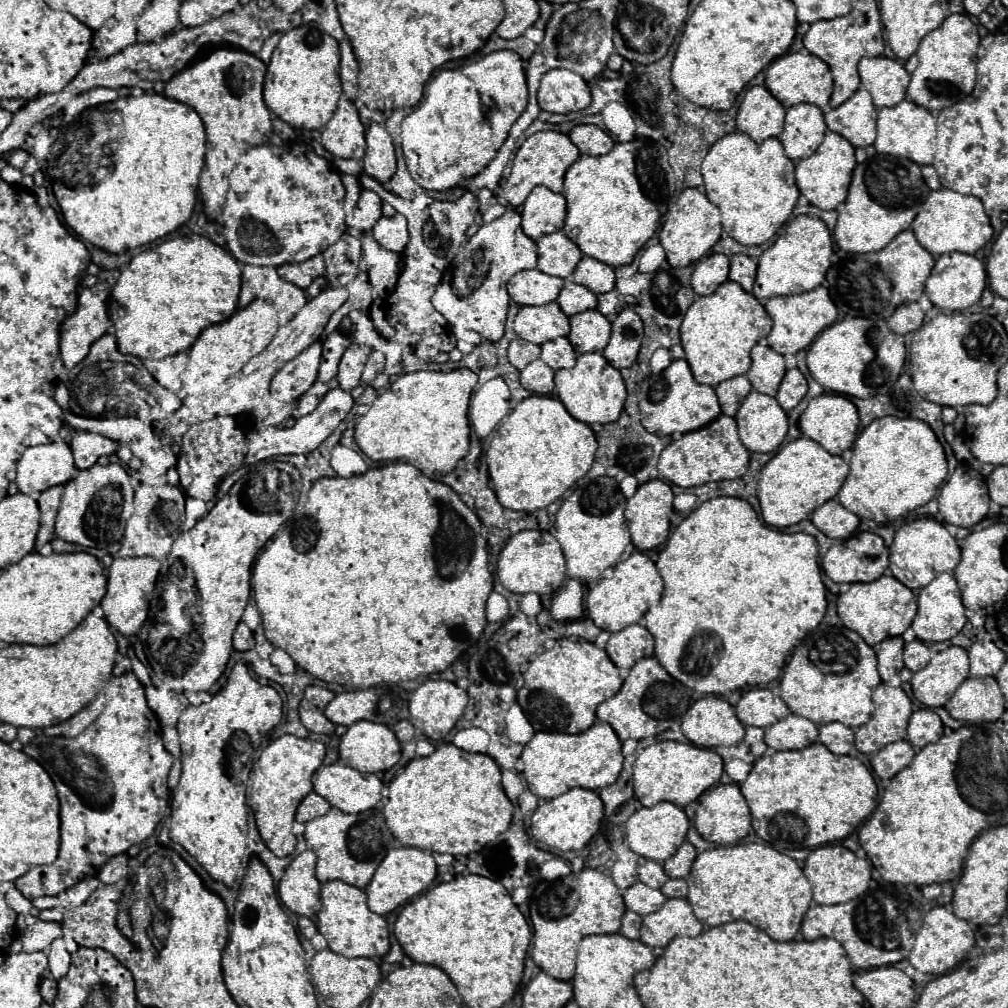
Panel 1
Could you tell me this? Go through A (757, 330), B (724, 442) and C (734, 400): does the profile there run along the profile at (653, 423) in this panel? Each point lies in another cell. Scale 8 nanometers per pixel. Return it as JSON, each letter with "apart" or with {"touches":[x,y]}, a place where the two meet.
{"A":{"touches":[694,376]},"B":{"touches":[698,427]},"C":{"touches":[718,399]}}

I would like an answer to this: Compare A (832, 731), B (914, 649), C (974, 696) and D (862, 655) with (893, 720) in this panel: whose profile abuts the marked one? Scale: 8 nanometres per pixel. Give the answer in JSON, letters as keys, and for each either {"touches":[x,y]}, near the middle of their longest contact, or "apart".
{"A":{"touches":[853,739]},"B":"apart","C":"apart","D":{"touches":[874,706]}}

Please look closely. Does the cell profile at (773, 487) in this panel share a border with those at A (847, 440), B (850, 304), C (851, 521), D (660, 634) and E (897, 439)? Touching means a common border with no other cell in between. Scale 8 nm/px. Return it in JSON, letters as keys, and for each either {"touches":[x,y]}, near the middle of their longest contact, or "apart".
{"A":{"touches":[821,446]},"B":"apart","C":{"touches":[821,504]},"D":{"touches":[766,523]},"E":{"touches":[845,478]}}

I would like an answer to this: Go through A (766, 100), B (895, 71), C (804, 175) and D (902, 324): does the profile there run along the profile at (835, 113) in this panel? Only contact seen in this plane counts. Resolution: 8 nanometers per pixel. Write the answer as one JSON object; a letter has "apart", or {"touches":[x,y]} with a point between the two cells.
{"A":"apart","B":{"touches":[870,96]},"C":{"touches":[842,136]},"D":"apart"}

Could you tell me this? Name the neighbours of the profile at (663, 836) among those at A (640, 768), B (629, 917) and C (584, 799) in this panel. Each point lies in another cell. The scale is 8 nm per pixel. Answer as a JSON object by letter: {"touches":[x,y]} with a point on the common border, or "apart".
{"A":{"touches":[661,802]},"B":"apart","C":"apart"}

